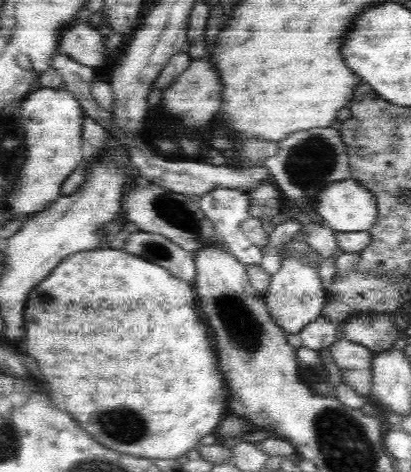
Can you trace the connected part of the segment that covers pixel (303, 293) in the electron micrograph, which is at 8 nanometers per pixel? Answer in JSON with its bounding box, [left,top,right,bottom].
[263,257,327,335]

